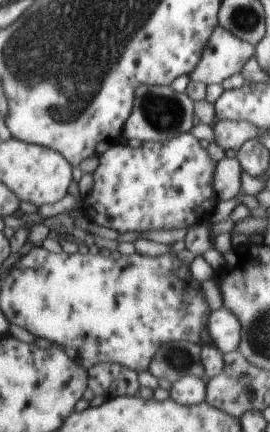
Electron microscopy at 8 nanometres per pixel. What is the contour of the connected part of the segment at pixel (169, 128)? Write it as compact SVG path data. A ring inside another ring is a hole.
M139 84L133 90L131 114L123 123L123 136L125 139L139 140L141 143L161 143L181 133L189 133L192 116L193 101L186 93L177 93L169 86Z

